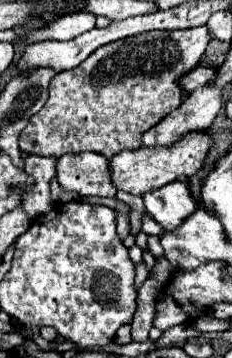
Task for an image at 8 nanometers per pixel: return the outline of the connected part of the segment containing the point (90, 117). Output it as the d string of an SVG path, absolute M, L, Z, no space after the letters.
M193 27L183 31L147 31L119 39L93 51L79 67L57 73L49 83L49 99L43 109L33 115L19 135L19 147L29 155L59 159L65 153L93 151L111 159L123 149L141 147L141 135L157 125L167 113L181 103L179 79L199 65L207 43L211 41L207 27Z

